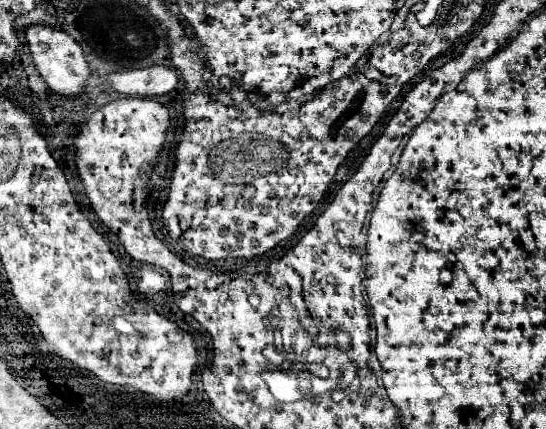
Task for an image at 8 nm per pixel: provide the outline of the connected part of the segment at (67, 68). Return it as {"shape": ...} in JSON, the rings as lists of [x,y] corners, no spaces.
{"shape":[[[28,25],[26,27],[26,41],[30,47],[32,61],[42,75],[42,79],[60,95],[74,97],[82,93],[86,79],[90,77],[90,67],[82,55],[82,47],[64,31],[58,31],[48,25]]]}

